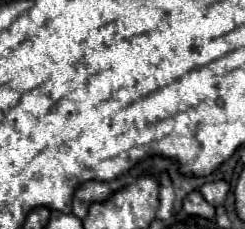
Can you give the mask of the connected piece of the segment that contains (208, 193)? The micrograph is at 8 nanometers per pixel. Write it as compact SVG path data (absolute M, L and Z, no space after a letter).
M209 181L209 183L205 183L205 185L201 187L203 197L205 197L207 203L211 203L213 207L223 205L227 191L229 191L229 183L227 183L227 181Z

